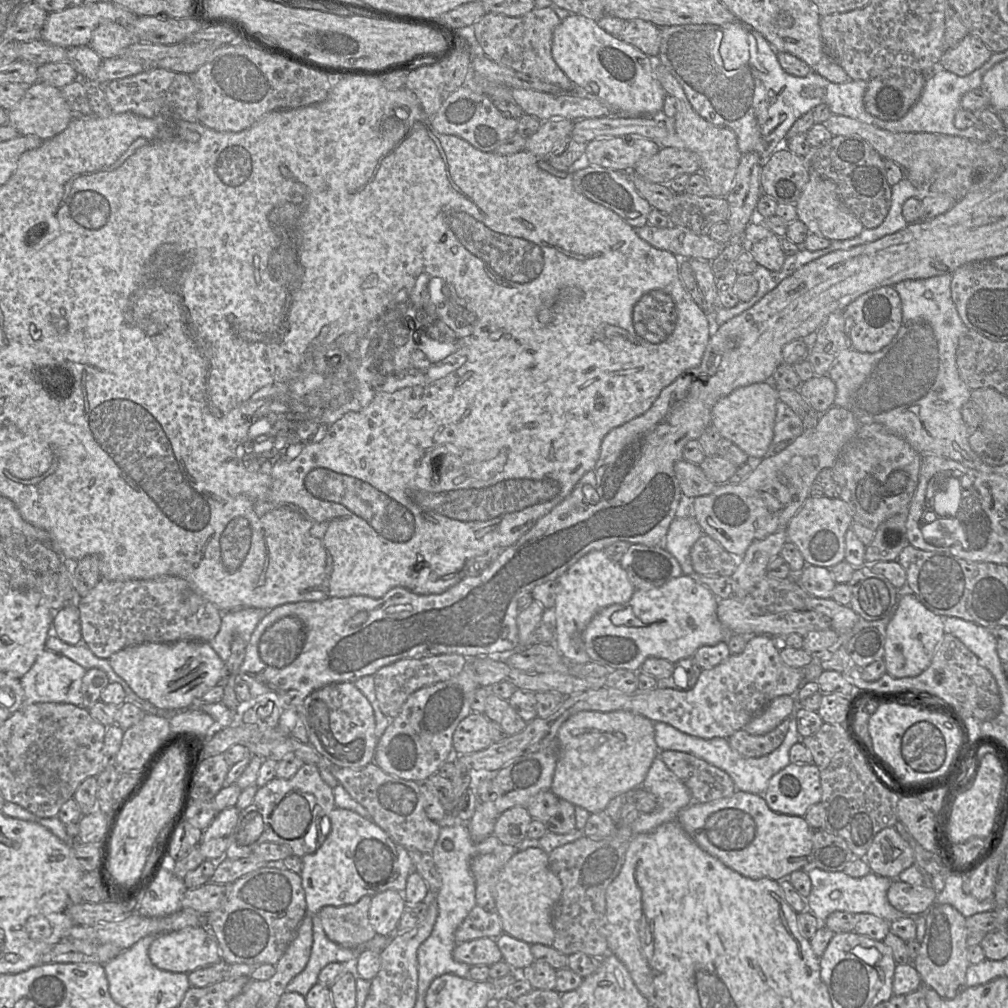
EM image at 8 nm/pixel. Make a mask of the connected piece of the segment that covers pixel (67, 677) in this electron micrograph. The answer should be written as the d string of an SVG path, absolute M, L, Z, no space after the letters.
M44 649L30 670L20 679L24 689L24 704L54 702L83 707L82 678L86 669L66 656Z

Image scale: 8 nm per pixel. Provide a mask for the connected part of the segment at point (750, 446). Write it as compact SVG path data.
M772 381L739 387L715 403L711 424L723 438L736 444L750 459L762 459L771 450L778 401L778 389Z

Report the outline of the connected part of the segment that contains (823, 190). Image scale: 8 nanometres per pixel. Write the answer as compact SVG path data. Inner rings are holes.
M810 174L809 180L795 205L797 219L807 226L811 234L819 237L831 241L847 240L858 236L864 229L862 223L841 201L837 186L818 174Z

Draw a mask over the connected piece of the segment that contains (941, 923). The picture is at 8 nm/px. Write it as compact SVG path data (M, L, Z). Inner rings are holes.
M933 904L924 914L926 930L917 957L912 961L922 986L937 992L941 998L953 999L964 988L968 961L966 918L949 904Z

